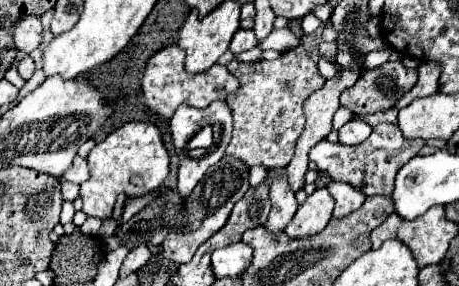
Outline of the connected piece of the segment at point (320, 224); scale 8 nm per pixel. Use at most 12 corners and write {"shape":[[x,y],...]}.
{"shape":[[327,189],[299,205],[285,233],[303,237],[323,231],[333,215]]}

